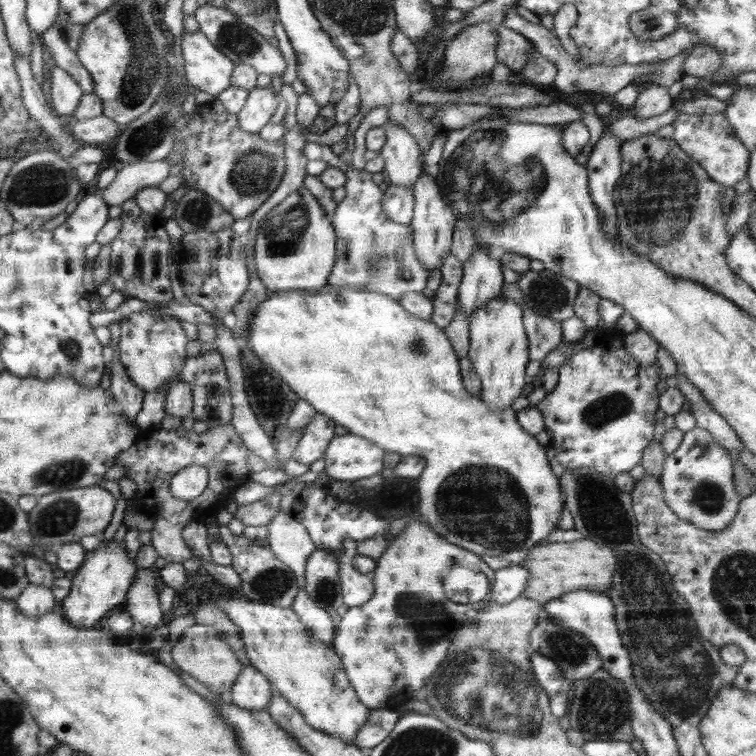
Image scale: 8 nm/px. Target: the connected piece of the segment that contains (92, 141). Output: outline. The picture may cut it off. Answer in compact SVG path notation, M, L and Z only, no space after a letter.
M98 115L92 118L74 120L71 123L72 134L91 145L110 144L120 134L121 126L112 118Z

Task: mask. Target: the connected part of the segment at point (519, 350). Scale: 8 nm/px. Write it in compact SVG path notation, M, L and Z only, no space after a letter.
M504 293L490 299L468 317L470 340L468 359L480 376L480 398L496 409L508 409L520 396L526 384L526 366L529 363L529 340L522 322L522 307Z

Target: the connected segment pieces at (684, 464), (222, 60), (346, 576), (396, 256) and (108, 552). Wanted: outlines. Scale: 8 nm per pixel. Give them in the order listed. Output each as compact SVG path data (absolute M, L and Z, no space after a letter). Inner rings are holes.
M699 427L683 433L680 445L666 455L659 481L664 500L681 521L692 522L704 530L722 530L739 511L741 496L733 487L734 467L728 452L715 443L708 430Z
M188 32L181 40L185 76L190 89L217 96L230 86L234 62L202 32Z
M340 562L340 586L343 596L343 603L348 608L363 605L368 602L374 594L374 583L372 576L360 574L354 570L352 564Z
M314 142L306 143L303 154L307 161L312 160L312 158L320 158L320 160L328 162L329 167L338 168L346 178L343 185L346 189L346 196L340 204L337 204L336 211L330 216L333 232L336 233L337 247L336 262L334 262L328 276L327 286L334 289L363 289L372 293L384 294L384 296L394 298L396 301L408 292L422 293L427 286L429 270L426 269L424 263L418 261L414 252L412 227L397 224L384 214L382 209L384 188L374 184L373 174L364 170L354 170L351 164L341 160L340 155L334 154L330 146L320 146Z
M114 537L106 543L102 541L102 545L95 550L86 551L86 557L82 561L82 565L76 570L71 585L69 594L62 600L62 610L64 619L73 626L82 626L83 628L94 628L100 619L104 617L106 612L109 612L113 606L120 604L126 600L128 589L133 583L134 575L136 574L138 565L136 559L130 558L126 553L124 544L117 542Z

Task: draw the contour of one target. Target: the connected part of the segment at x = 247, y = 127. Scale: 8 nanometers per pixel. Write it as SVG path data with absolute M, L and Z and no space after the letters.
M272 86L249 90L245 105L237 114L240 129L248 133L258 133L264 125L270 123L280 101Z

